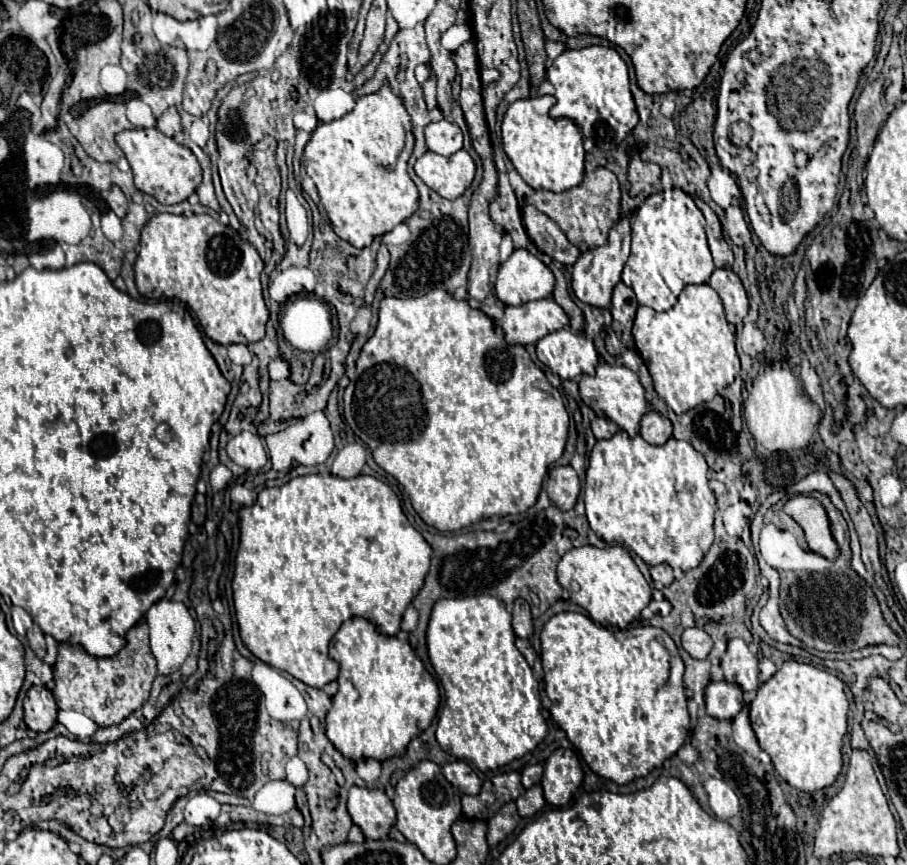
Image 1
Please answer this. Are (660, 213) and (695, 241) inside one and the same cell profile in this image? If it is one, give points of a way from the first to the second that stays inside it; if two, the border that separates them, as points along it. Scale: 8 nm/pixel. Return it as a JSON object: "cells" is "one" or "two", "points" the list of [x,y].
{"cells":"one","points":[[675,231]]}

